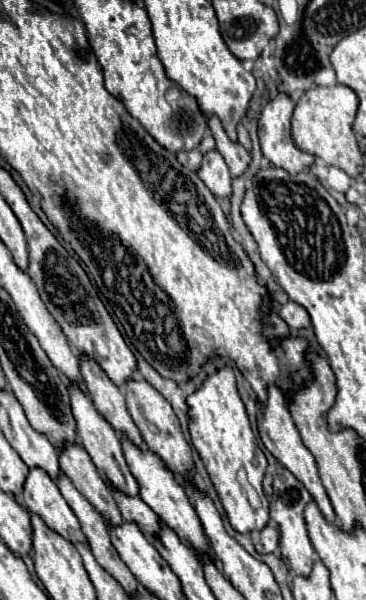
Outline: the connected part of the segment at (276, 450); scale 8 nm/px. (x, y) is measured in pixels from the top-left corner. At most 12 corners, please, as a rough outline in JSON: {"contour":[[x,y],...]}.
{"contour":[[279,389],[257,415],[261,441],[305,485],[331,525],[337,517],[317,465]]}

